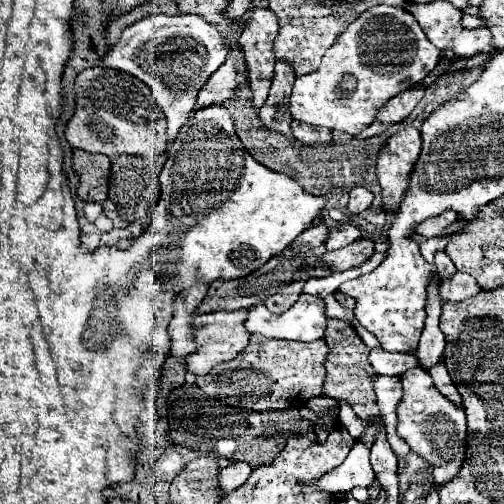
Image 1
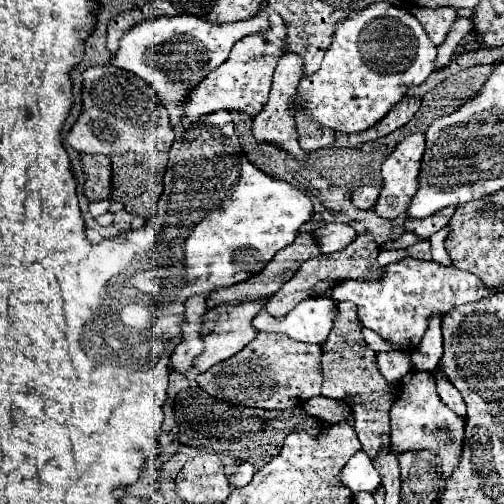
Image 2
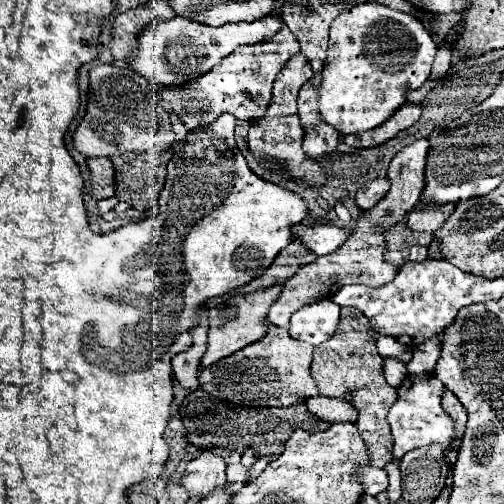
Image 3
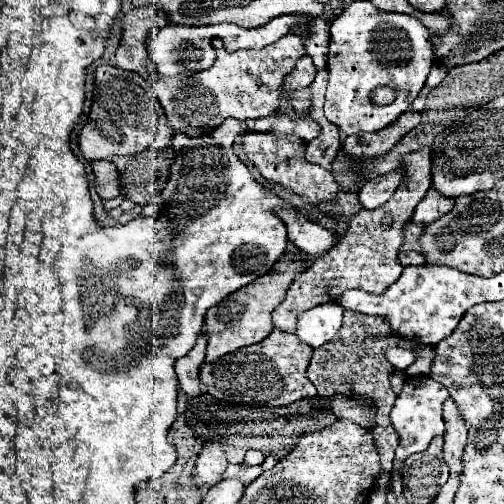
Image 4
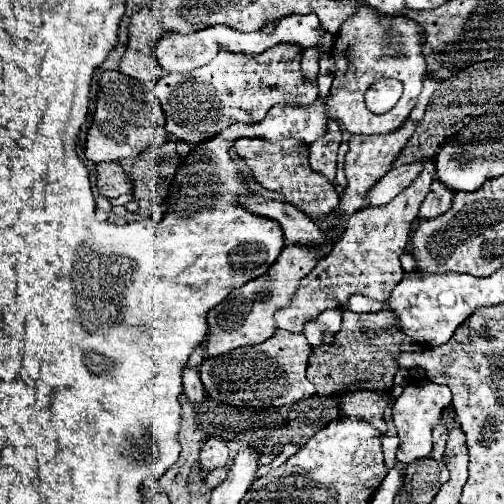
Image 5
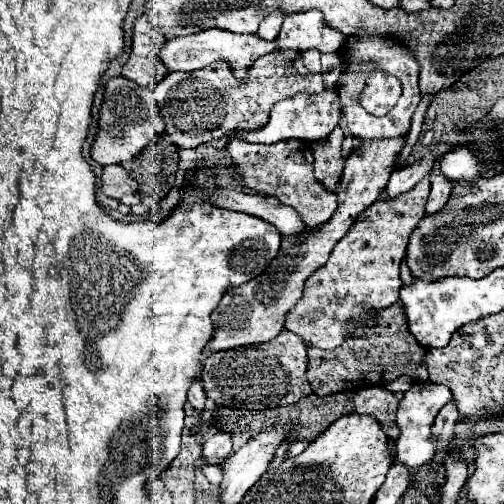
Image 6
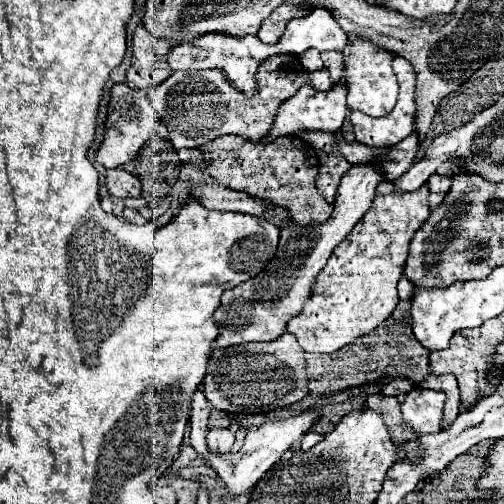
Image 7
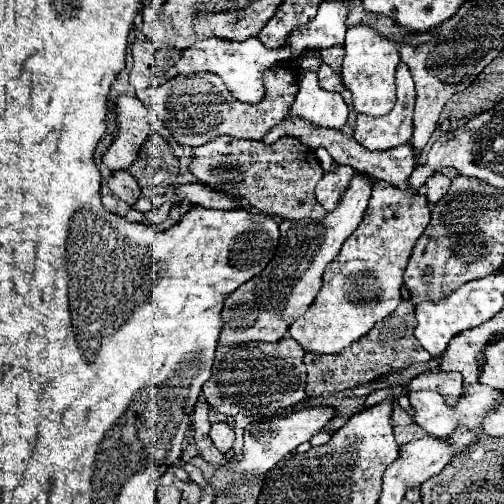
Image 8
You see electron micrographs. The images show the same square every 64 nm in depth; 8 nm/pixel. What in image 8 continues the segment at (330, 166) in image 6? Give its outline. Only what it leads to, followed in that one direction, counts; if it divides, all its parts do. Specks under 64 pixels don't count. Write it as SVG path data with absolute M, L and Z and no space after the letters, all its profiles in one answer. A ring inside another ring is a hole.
M338 164L332 172L322 176L320 184L316 186L316 198L326 212L332 212L332 208L336 208L338 198L344 192L344 188L350 184L352 176L354 176L354 168L346 164Z

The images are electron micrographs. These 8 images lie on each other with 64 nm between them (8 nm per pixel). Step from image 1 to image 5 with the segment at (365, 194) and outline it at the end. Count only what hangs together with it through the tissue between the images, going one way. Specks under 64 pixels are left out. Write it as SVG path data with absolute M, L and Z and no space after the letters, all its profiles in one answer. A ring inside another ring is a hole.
M422 162L404 164L400 168L392 168L380 182L376 182L368 192L368 206L388 204L396 194L400 194L422 170Z

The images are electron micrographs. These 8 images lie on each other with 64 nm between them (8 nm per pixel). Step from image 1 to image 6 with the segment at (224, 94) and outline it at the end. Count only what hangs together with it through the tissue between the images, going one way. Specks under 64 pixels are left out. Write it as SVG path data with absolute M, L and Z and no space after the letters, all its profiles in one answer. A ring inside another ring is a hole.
M280 50L280 52L270 52L270 54L260 56L260 60L256 60L252 64L252 68L248 68L248 80L236 80L234 72L232 72L232 68L228 68L226 60L216 60L210 66L194 70L194 72L170 72L164 80L160 80L154 86L154 100L160 106L160 112L162 112L162 118L166 122L166 132L168 132L170 140L174 144L178 144L180 148L196 148L204 142L224 138L234 130L258 130L268 122L270 108L278 100L296 96L298 92L320 94L322 90L324 90L322 76L318 74L318 78L316 78L314 74L310 74L304 68L300 52Z

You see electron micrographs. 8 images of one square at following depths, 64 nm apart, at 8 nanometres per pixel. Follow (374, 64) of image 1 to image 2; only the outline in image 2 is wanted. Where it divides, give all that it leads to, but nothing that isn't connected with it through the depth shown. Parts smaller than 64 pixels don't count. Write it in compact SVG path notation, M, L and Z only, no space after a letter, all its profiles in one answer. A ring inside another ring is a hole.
M388 2L370 4L350 14L336 26L334 40L326 50L320 70L310 76L304 76L298 84L296 96L300 98L300 102L296 110L306 118L316 120L318 124L338 132L352 134L368 130L406 94L410 86L422 84L428 78L428 74L434 70L434 62L436 46L430 42L420 22L406 8L390 6Z

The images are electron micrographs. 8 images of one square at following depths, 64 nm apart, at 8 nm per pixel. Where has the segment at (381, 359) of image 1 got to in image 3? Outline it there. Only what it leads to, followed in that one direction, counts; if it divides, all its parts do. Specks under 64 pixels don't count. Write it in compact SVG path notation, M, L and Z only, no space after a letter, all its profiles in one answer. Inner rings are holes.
M384 358L384 374L386 374L386 380L398 388L402 384L402 380L406 378L408 370L406 370L406 362L398 360L398 358Z

